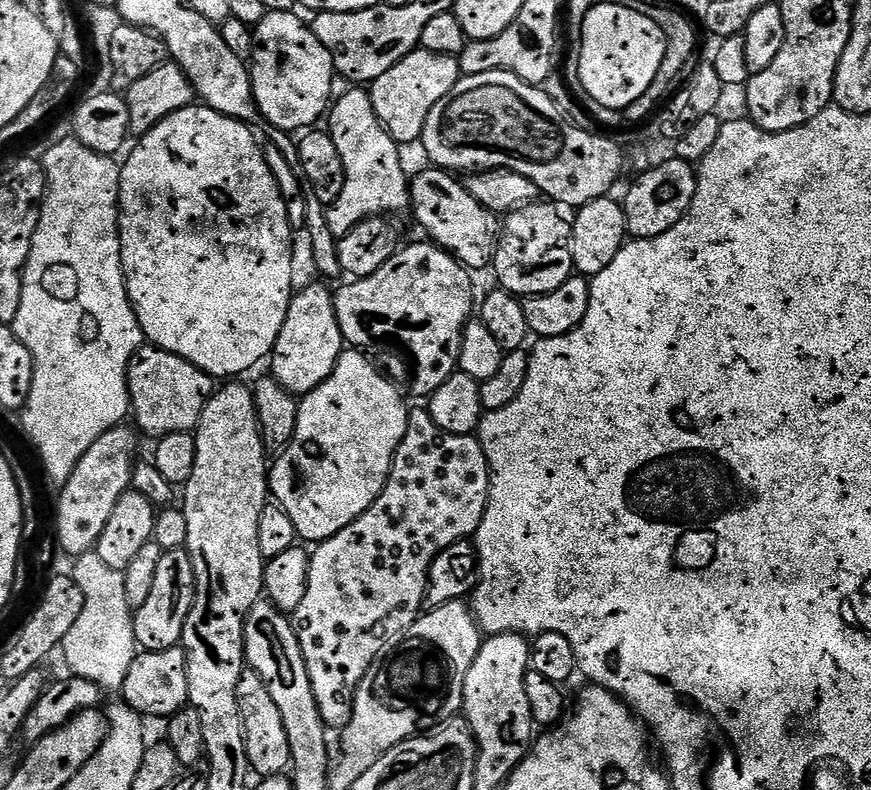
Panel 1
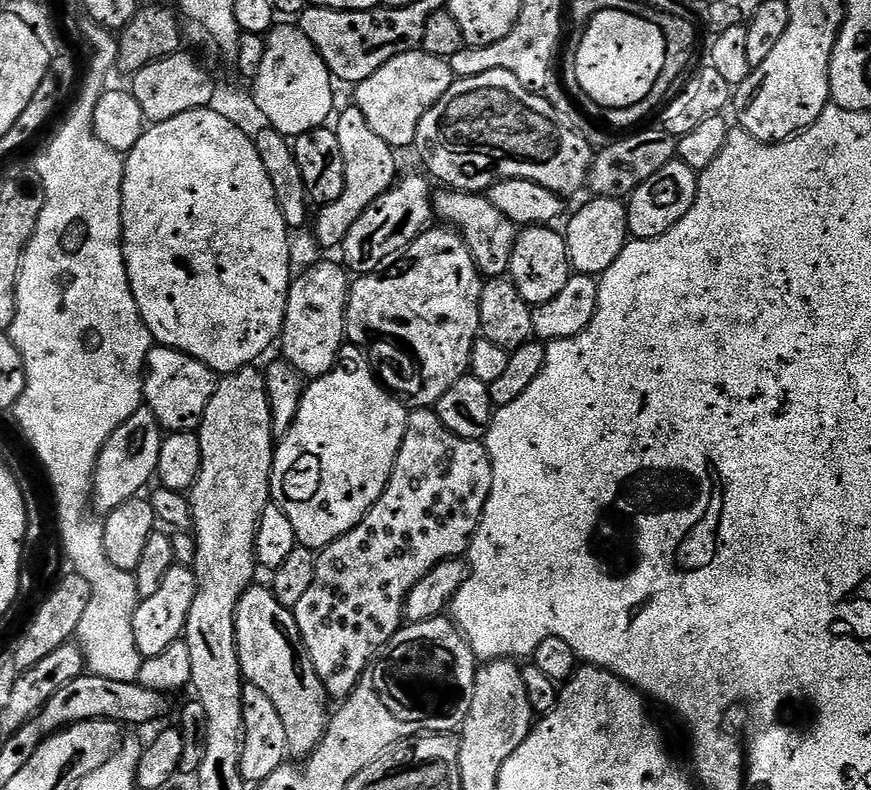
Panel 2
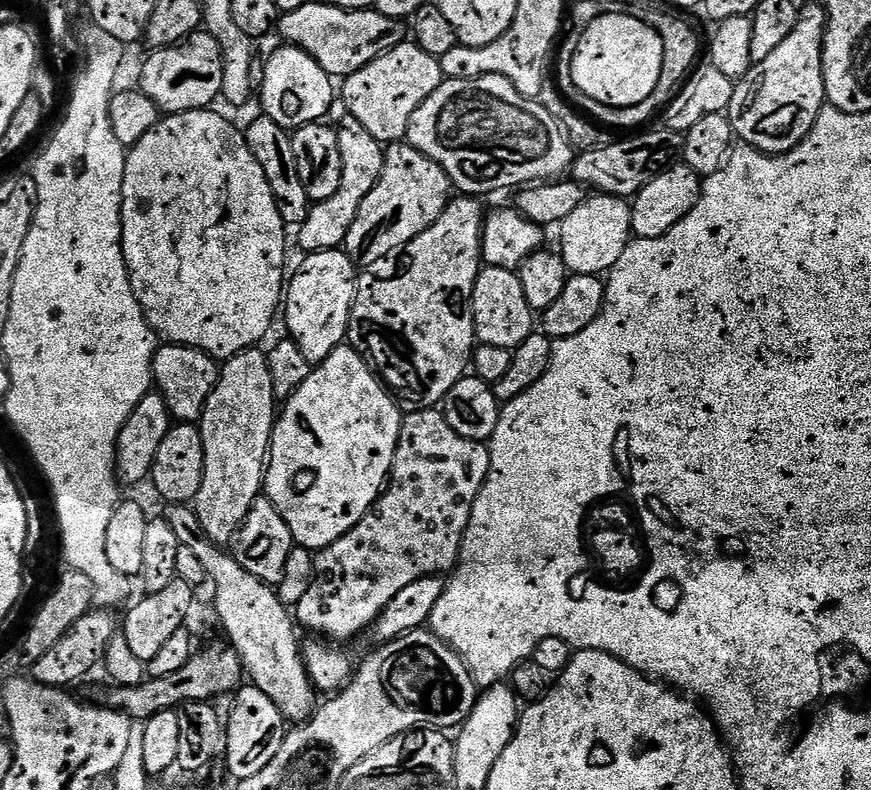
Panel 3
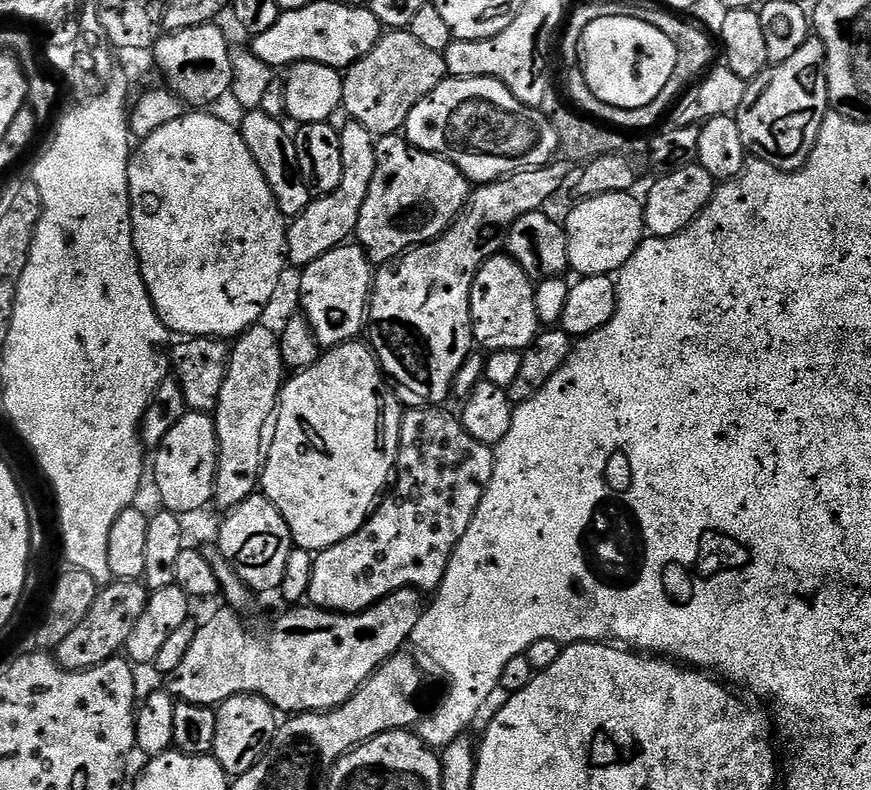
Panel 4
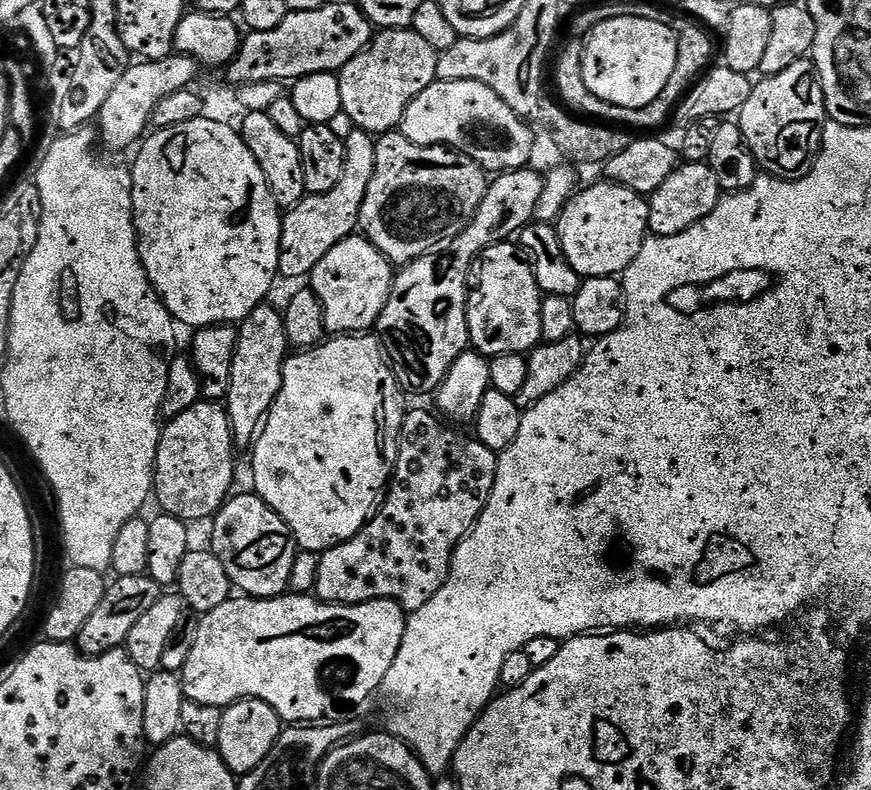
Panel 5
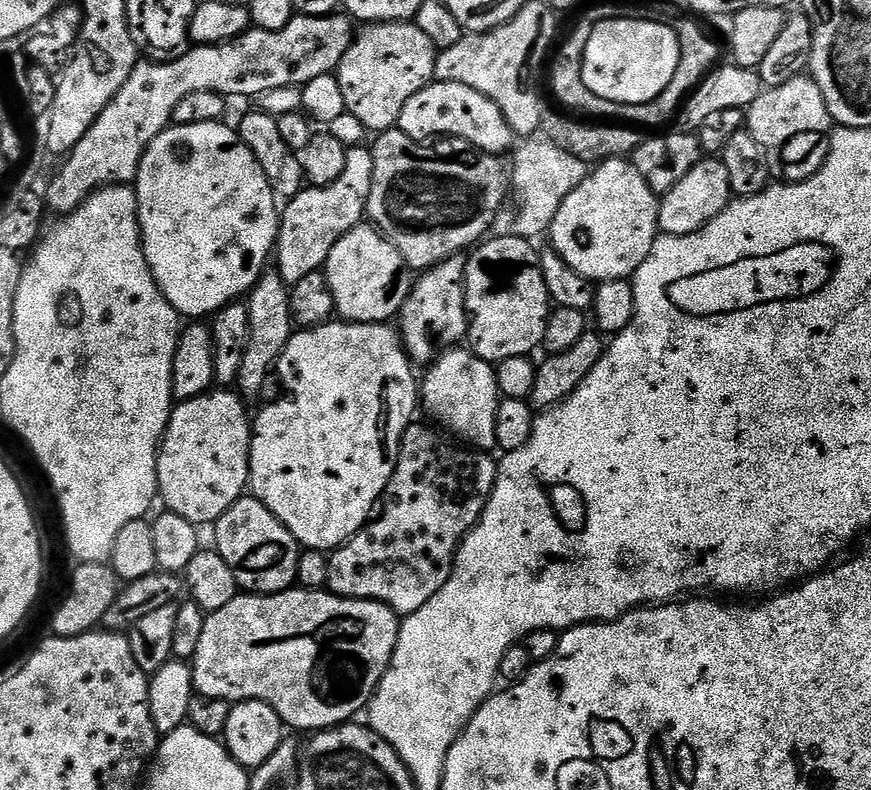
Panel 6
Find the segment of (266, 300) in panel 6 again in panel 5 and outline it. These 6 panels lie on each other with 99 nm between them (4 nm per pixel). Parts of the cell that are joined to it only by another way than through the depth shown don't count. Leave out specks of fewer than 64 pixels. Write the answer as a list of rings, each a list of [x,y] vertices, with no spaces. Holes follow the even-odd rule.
[[[268,302],[259,304],[238,325],[240,337],[234,350],[234,370],[230,374],[226,407],[232,427],[232,439],[240,450],[247,449],[253,443],[272,408],[272,403],[278,398],[284,381],[284,361],[290,355],[281,309],[271,308],[270,305]]]

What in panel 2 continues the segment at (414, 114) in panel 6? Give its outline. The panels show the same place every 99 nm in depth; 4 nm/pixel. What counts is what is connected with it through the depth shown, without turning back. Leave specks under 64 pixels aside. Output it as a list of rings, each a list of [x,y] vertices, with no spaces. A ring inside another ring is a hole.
[[[490,70],[486,74],[478,74],[474,78],[457,79],[453,82],[450,90],[446,94],[442,94],[439,102],[428,111],[426,118],[422,118],[422,122],[418,126],[414,148],[415,151],[420,151],[420,160],[428,167],[426,169],[427,175],[433,181],[441,180],[444,183],[441,185],[457,192],[487,190],[498,180],[529,180],[538,186],[546,186],[546,190],[554,190],[559,196],[565,198],[571,198],[579,188],[583,189],[587,185],[588,171],[592,165],[592,157],[594,155],[594,149],[574,129],[561,123],[556,112],[550,106],[550,102],[543,94],[534,92],[530,88],[524,88],[522,82],[518,82],[518,78],[514,78],[514,74],[510,74],[506,70]]]

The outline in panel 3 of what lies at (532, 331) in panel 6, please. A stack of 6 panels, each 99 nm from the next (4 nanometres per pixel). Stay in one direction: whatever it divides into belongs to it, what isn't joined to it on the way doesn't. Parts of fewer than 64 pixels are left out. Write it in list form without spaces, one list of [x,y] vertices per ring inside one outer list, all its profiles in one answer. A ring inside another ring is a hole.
[[[481,267],[474,282],[472,295],[472,317],[476,327],[476,338],[486,346],[502,346],[515,349],[530,338],[534,331],[532,324],[534,309],[526,302],[526,290],[522,290],[519,275],[511,268]]]

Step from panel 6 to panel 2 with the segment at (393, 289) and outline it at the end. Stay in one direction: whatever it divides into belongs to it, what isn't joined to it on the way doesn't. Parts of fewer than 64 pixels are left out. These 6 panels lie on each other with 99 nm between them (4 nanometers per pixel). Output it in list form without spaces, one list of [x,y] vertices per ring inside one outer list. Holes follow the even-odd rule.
[[[339,263],[316,264],[297,275],[288,288],[284,315],[284,330],[280,333],[278,348],[306,378],[324,376],[335,368],[341,348],[346,344],[344,315],[348,309],[350,276]]]

